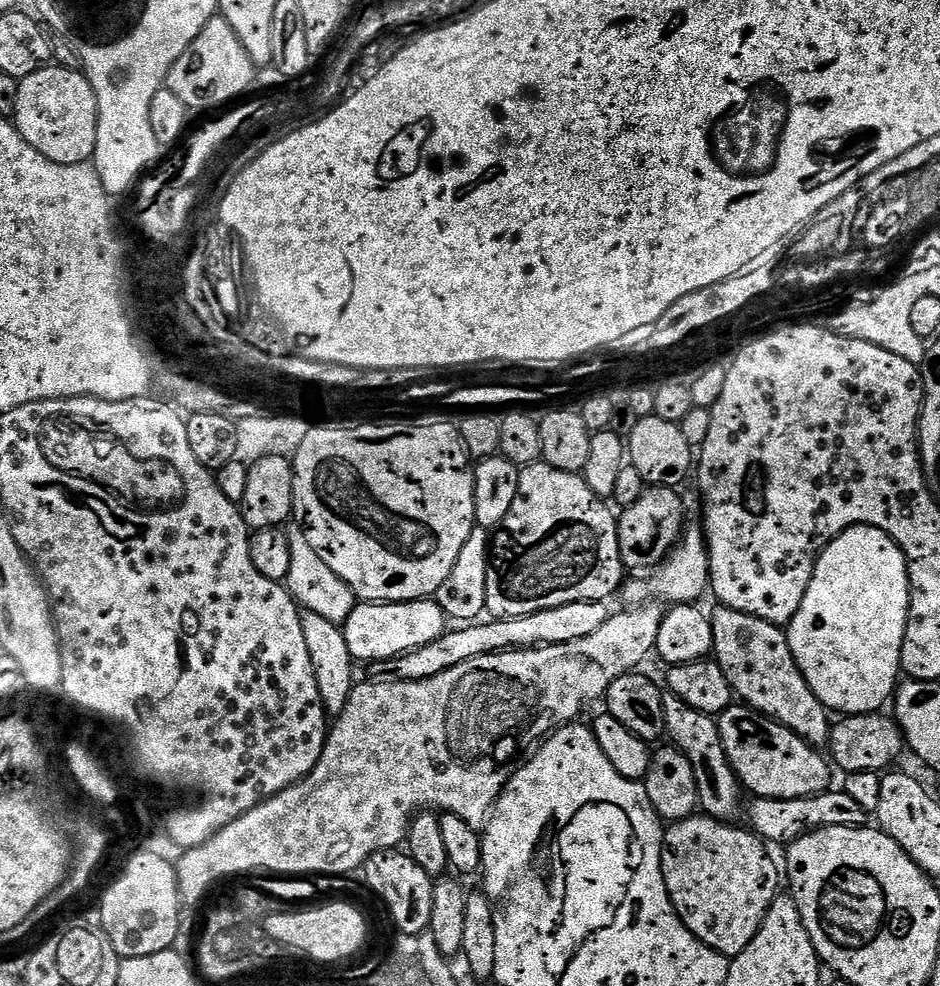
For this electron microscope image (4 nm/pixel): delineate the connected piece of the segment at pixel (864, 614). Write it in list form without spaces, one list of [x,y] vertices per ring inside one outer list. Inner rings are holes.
[[[860,524],[856,528],[848,528],[827,544],[814,566],[814,574],[810,578],[810,586],[806,586],[798,614],[794,614],[792,621],[786,625],[790,650],[800,672],[825,708],[833,713],[840,712],[836,714],[867,716],[879,713],[883,709],[880,707],[893,699],[902,676],[900,655],[911,597],[908,559],[881,528]]]

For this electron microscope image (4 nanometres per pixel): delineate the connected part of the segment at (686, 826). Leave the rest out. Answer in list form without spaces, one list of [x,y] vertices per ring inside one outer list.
[[[707,814],[688,816],[685,820],[669,823],[664,828],[660,863],[666,890],[682,923],[688,927],[690,934],[694,934],[694,938],[729,958],[742,954],[742,950],[750,946],[782,888],[782,872],[776,869],[768,853],[769,845],[756,832],[736,826],[732,822],[715,820]]]

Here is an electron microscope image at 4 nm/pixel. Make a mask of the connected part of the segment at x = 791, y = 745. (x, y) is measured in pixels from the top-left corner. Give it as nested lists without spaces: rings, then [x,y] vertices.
[[[733,703],[718,717],[722,746],[730,766],[741,785],[752,791],[753,797],[766,799],[806,799],[829,791],[827,759],[819,756],[817,749],[786,726],[763,716],[755,708],[743,703]]]

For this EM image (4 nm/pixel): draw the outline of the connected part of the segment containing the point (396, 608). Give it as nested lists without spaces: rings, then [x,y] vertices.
[[[435,599],[403,600],[401,604],[391,602],[360,602],[343,622],[342,629],[346,646],[356,662],[392,660],[418,647],[434,642],[446,632],[444,611]]]

